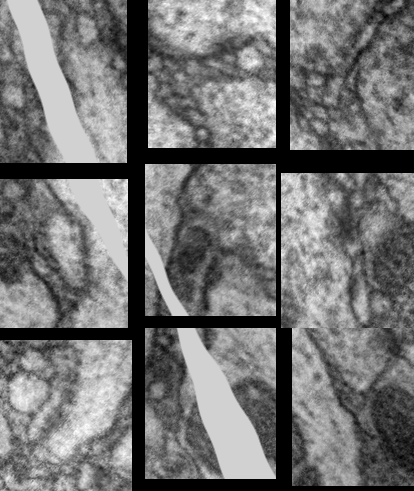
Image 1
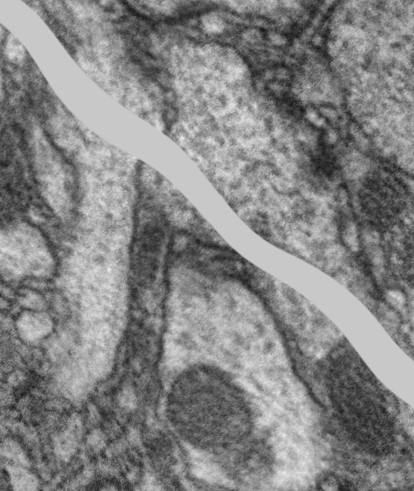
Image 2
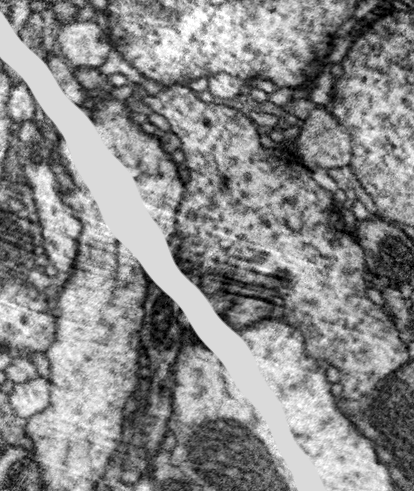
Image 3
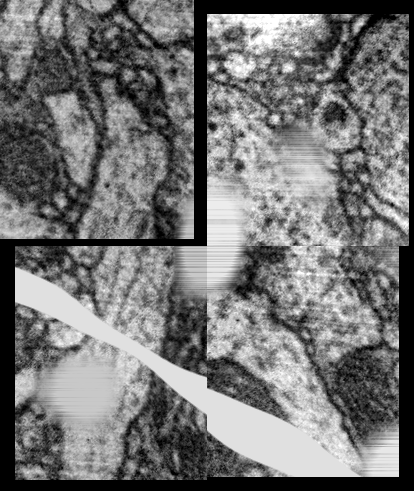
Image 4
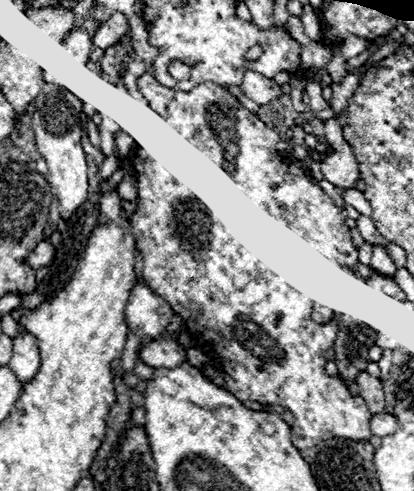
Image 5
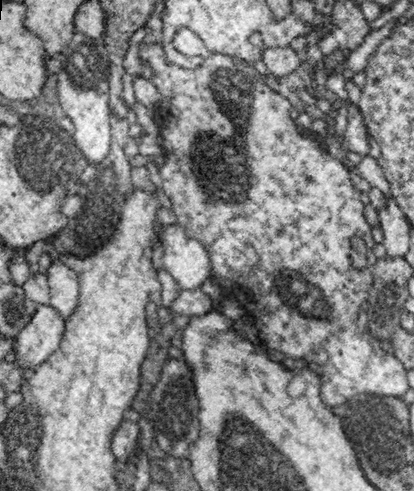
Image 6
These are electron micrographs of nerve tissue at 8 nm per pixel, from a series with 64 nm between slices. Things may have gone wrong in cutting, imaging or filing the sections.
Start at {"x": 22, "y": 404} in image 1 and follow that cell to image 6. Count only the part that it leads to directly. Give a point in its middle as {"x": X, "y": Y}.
{"x": 64, "y": 284}

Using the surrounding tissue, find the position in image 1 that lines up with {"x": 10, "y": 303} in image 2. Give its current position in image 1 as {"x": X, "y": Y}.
{"x": 7, "y": 362}

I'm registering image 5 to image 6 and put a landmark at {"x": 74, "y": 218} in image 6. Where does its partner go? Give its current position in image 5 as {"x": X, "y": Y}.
{"x": 41, "y": 267}

